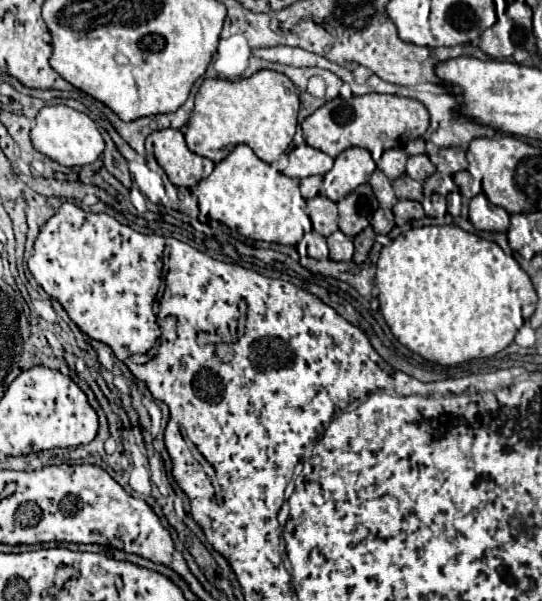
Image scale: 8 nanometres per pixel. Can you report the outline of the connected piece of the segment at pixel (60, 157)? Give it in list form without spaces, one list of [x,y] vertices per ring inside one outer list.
[[[63,104],[45,106],[39,110],[39,114],[35,118],[35,126],[31,130],[31,142],[41,154],[49,156],[51,160],[55,160],[63,166],[91,164],[101,156],[101,152],[105,148],[105,142],[97,130],[95,122],[87,114],[77,112]]]

